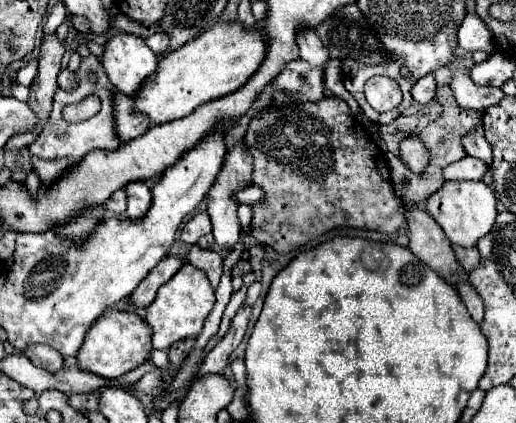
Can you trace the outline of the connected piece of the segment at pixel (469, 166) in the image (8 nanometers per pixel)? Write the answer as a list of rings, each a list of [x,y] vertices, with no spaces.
[[[465,155],[463,159],[459,159],[453,165],[445,167],[443,175],[445,175],[445,181],[451,181],[451,179],[459,179],[459,181],[463,181],[463,179],[481,181],[487,169],[489,169],[489,165],[483,163],[481,159],[475,159],[475,157]]]

